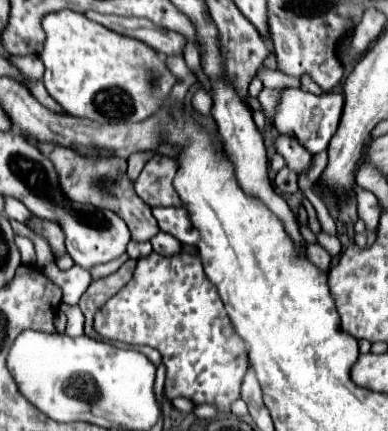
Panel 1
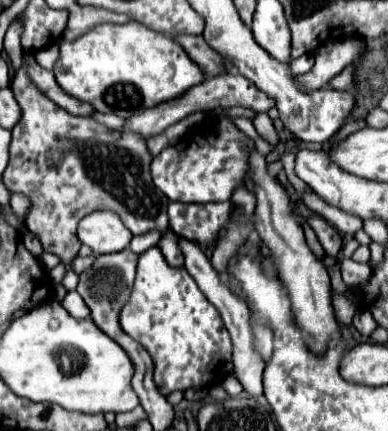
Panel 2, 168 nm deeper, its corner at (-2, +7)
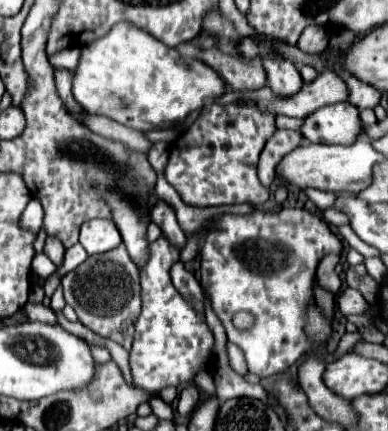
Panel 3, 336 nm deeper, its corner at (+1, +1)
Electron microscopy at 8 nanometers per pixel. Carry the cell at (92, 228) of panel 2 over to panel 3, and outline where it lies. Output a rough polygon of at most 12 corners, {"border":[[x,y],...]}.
{"border":[[88,220],[80,244],[102,254],[122,244],[112,220]]}

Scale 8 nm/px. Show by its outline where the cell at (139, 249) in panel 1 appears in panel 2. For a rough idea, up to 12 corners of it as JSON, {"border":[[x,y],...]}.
{"border":[[159,230],[133,236],[129,248],[135,254],[145,252],[161,240]]}

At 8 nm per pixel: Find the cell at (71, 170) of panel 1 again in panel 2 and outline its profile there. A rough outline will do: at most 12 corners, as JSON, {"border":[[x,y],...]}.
{"border":[[17,70],[23,110],[3,182],[67,266],[77,224],[111,210],[169,230],[153,156],[133,132],[69,114]]}

